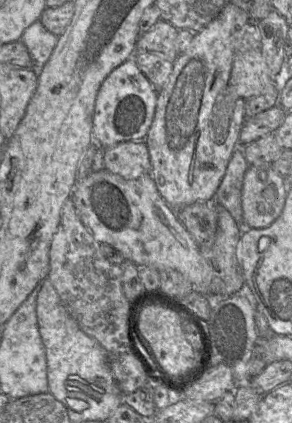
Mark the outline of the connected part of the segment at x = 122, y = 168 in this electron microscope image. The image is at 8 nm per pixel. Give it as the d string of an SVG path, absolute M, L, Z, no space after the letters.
M126 141L104 149L104 168L125 179L133 180L151 173L151 162L144 141Z

